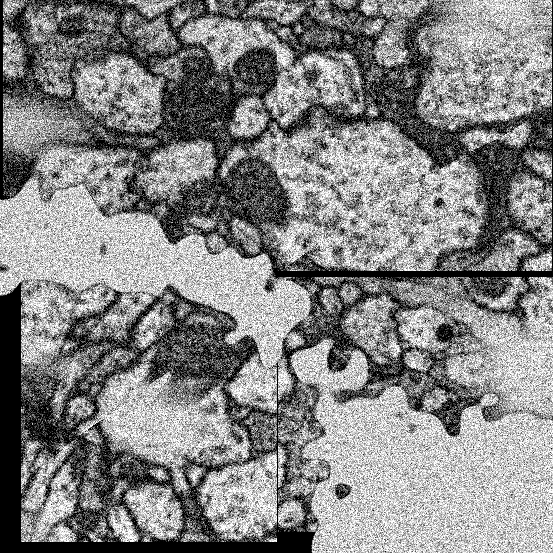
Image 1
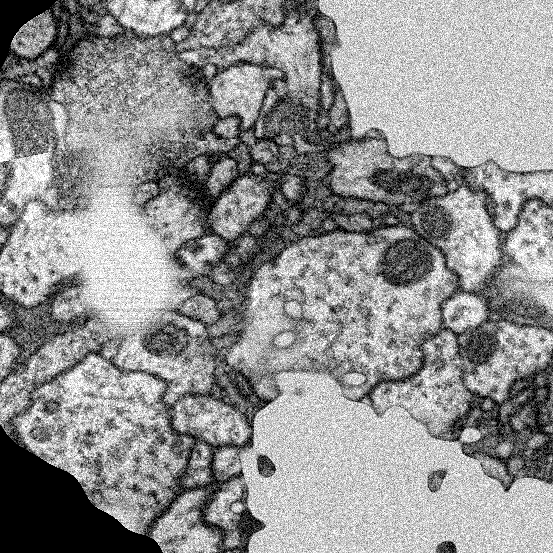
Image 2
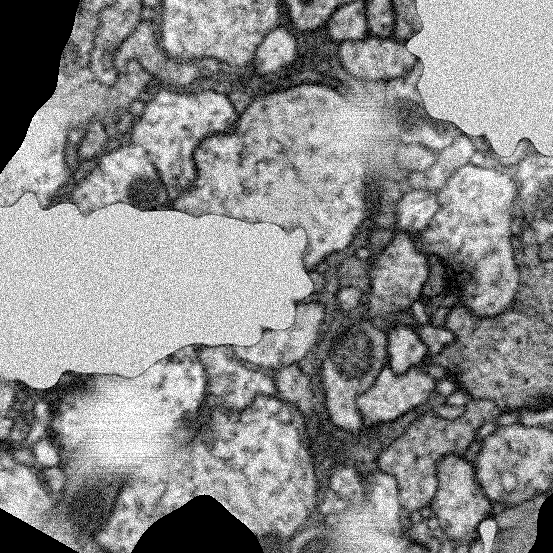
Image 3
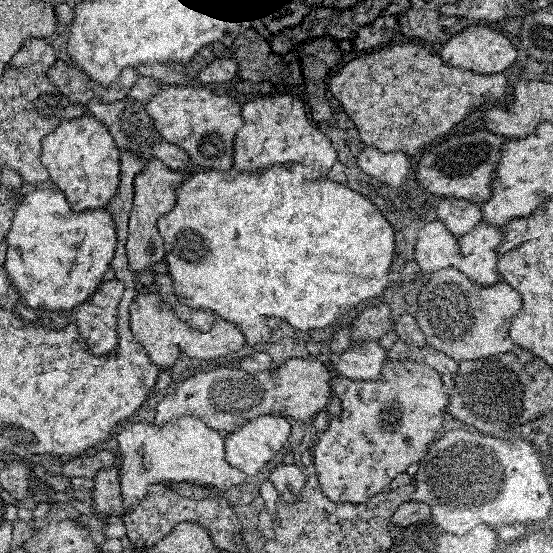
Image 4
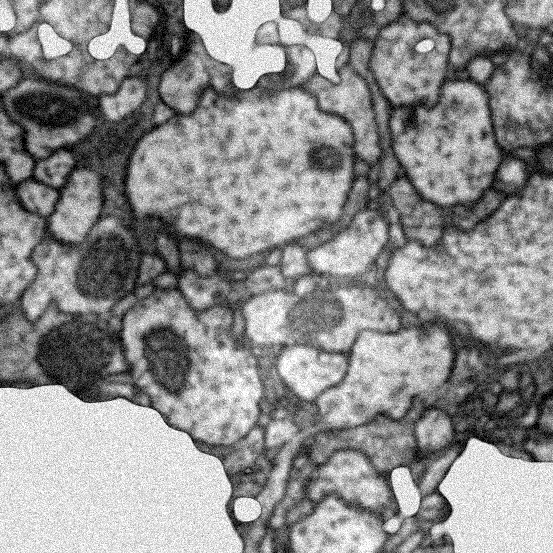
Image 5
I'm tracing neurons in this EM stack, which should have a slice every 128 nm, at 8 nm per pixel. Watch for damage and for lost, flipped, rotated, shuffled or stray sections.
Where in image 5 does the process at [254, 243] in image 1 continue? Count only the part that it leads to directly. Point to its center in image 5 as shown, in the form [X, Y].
[293, 264]

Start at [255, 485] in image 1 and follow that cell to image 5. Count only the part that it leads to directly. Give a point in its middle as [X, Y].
[335, 541]

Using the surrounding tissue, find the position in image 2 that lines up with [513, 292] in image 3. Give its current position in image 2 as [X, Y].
[148, 149]

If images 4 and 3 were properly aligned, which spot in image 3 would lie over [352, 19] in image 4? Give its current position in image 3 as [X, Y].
[125, 3]

